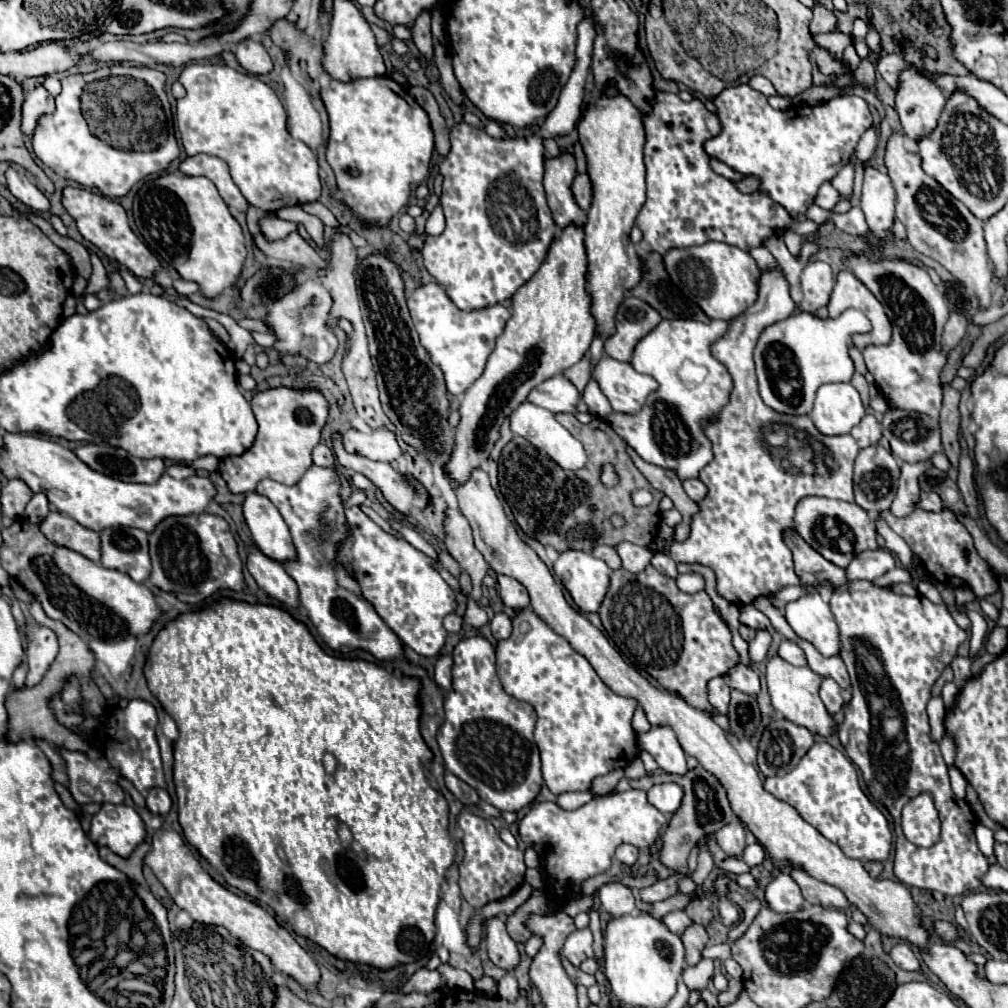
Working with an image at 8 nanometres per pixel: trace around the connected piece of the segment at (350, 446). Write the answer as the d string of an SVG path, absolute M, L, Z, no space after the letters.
M348 429L344 435L344 447L350 453L364 455L374 461L392 463L394 459L402 457L400 443L396 435L388 429L376 429L372 433L360 433L358 429Z

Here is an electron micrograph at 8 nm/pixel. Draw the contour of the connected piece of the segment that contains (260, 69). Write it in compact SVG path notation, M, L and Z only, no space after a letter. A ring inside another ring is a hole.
M244 39L236 45L236 59L252 75L266 75L272 71L272 59L268 51L254 39Z

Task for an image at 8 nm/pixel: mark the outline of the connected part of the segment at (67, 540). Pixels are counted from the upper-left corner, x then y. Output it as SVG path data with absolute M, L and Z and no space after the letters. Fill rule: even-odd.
M50 513L42 523L40 531L48 541L60 547L68 547L92 561L100 561L100 535L92 529L78 525L72 517L64 513Z

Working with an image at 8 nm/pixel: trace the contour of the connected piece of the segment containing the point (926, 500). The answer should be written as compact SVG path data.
M920 491L920 501L916 505L920 509L924 509L924 511L934 511L934 513L938 513L938 511L944 509L940 497L936 493L926 493L926 491Z

